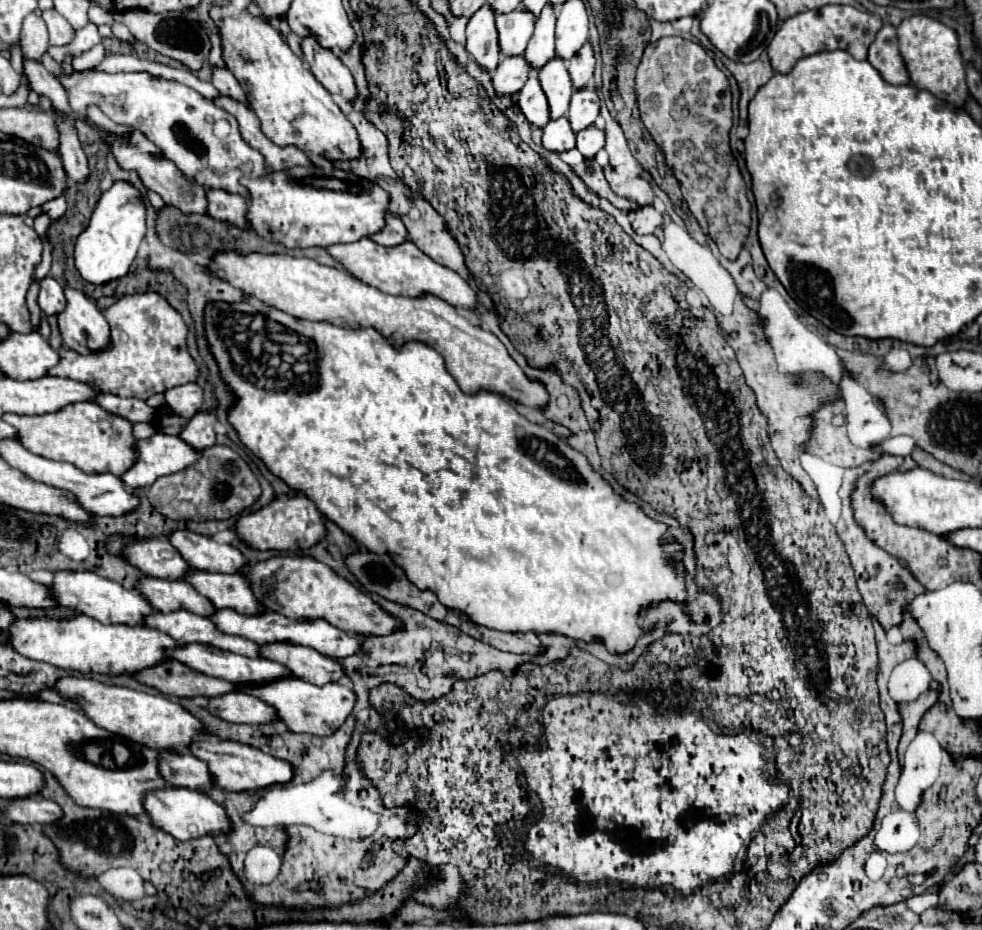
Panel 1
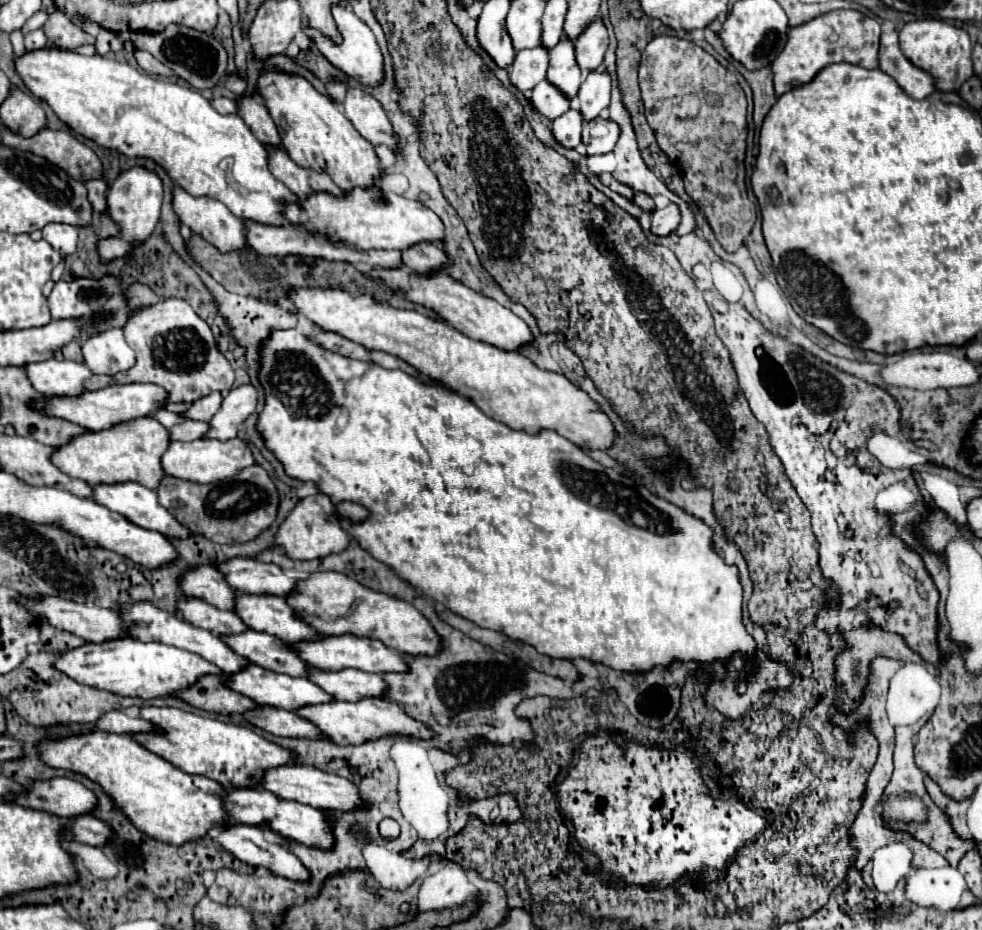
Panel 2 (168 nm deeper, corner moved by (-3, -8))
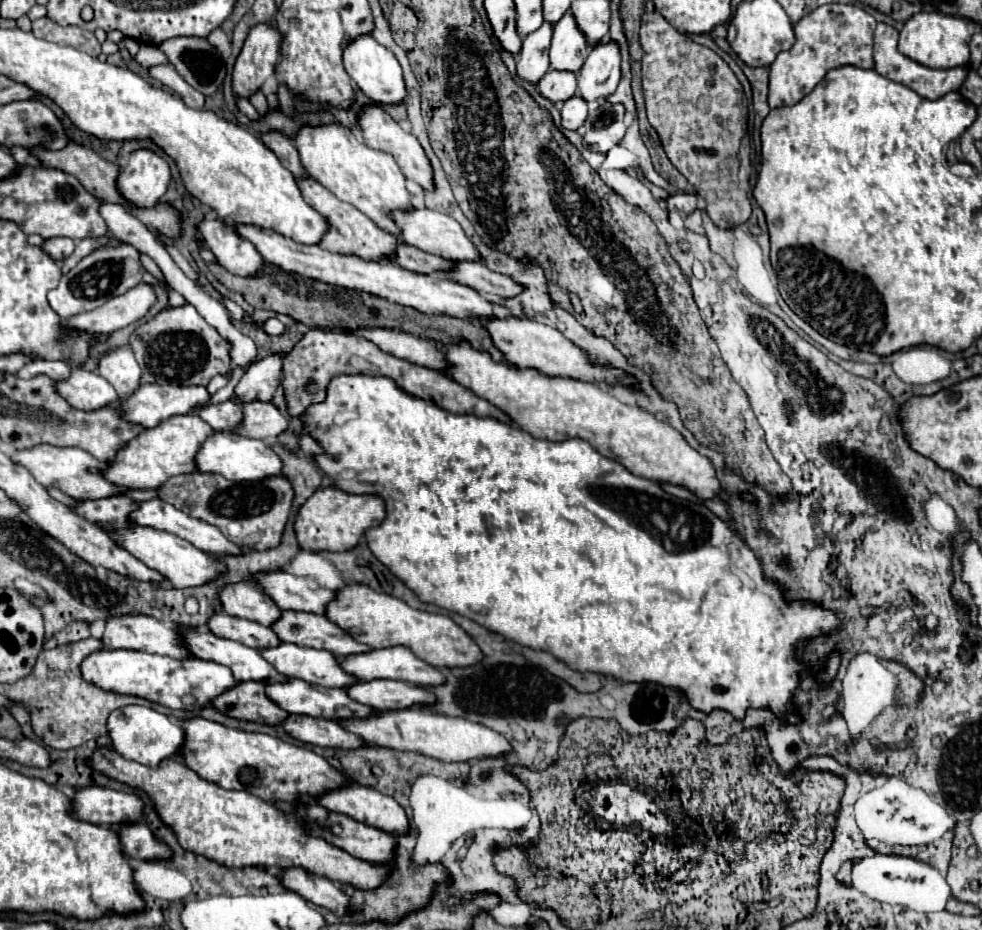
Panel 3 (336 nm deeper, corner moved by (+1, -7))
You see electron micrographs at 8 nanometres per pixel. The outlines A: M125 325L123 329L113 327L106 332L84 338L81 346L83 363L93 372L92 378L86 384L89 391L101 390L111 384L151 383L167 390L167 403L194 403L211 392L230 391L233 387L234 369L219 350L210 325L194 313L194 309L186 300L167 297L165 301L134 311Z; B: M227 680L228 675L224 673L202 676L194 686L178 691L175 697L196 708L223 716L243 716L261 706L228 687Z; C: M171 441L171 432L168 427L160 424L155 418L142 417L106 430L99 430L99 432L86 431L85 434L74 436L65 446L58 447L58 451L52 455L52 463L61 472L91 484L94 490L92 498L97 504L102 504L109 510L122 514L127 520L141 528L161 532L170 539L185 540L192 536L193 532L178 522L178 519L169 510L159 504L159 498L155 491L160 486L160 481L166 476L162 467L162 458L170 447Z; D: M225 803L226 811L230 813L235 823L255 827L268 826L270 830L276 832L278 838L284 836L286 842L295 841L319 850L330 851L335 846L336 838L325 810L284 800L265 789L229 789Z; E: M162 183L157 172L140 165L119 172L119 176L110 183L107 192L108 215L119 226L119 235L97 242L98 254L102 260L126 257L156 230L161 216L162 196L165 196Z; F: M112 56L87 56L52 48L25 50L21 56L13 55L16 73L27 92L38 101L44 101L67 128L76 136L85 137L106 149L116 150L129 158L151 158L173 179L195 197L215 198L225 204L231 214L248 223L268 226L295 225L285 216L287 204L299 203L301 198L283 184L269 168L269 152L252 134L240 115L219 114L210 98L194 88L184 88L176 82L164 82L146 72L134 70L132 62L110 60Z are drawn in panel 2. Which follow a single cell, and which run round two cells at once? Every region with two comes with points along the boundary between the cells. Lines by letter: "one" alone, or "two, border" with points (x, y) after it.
A: two, border (123, 329), (125, 342), (135, 354), (133, 365), (114, 375), (93, 375)
B: one
C: two, border (92, 488), (97, 483), (111, 484), (135, 481), (154, 490)
D: one
E: one
F: one

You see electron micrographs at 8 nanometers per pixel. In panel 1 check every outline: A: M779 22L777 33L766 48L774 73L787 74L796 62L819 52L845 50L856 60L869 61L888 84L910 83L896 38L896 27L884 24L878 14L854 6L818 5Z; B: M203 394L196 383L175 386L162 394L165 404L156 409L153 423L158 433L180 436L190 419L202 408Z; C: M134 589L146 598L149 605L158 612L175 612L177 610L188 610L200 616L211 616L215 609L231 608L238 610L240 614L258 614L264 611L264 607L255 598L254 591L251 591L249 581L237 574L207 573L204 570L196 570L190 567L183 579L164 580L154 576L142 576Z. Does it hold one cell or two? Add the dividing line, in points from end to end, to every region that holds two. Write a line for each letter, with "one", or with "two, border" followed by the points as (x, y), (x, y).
A: two, border (884, 24), (870, 42), (866, 58)
B: two, border (165, 404), (180, 416), (189, 419)
C: two, border (181, 579), (184, 579), (215, 608)

